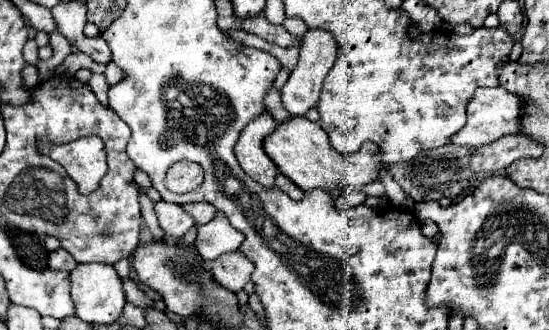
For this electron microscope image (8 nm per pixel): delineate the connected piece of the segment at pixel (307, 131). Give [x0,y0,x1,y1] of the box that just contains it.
[264,116,382,196]

